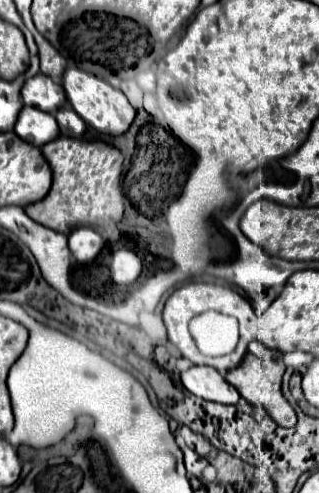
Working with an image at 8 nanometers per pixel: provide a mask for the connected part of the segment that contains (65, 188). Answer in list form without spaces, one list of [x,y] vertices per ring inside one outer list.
[[[56,137],[42,147],[48,159],[54,179],[50,193],[32,205],[26,205],[26,215],[58,233],[70,235],[76,227],[92,227],[106,239],[116,239],[114,231],[124,213],[124,193],[120,185],[122,177],[122,153],[104,141],[82,141],[74,137]]]

